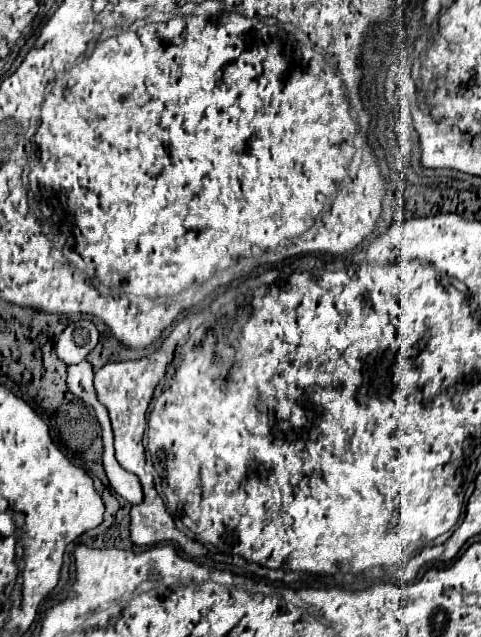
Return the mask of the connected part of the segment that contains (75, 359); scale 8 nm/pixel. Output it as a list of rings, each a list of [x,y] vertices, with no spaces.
[[[87,318],[69,322],[57,340],[57,356],[65,364],[79,364],[97,346],[99,330]]]

